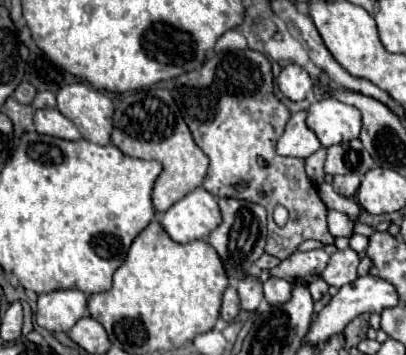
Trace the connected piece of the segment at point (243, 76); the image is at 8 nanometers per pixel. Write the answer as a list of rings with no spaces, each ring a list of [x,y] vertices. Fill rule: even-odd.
[[[255,50],[213,54],[201,70],[175,78],[171,82],[171,92],[193,132],[195,144],[209,156],[203,188],[213,196],[243,198],[261,204],[267,210],[267,254],[283,260],[309,238],[333,244],[335,238],[327,230],[327,208],[305,172],[305,160],[285,158],[275,152],[291,112],[273,92],[271,64],[265,54]],[[277,204],[289,210],[289,220],[283,228],[273,222]]]

